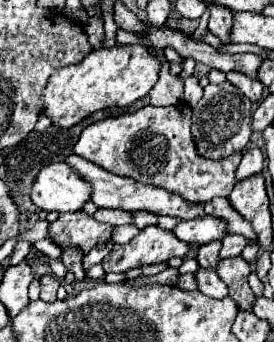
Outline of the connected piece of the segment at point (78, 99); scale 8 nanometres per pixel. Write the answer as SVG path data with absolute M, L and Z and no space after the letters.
M140 44L92 50L80 64L58 68L58 72L50 76L44 92L44 114L48 114L54 124L70 128L96 110L130 106L152 90L158 82L160 68L160 58L150 48Z

